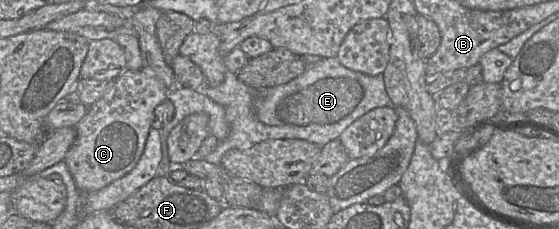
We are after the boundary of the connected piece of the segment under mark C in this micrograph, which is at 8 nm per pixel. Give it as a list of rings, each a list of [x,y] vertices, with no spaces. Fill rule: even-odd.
[[[126,69],[114,79],[111,89],[89,107],[86,115],[75,126],[76,139],[64,161],[83,193],[96,192],[134,169],[143,154],[154,109],[166,100],[167,88],[154,75],[143,70]]]

